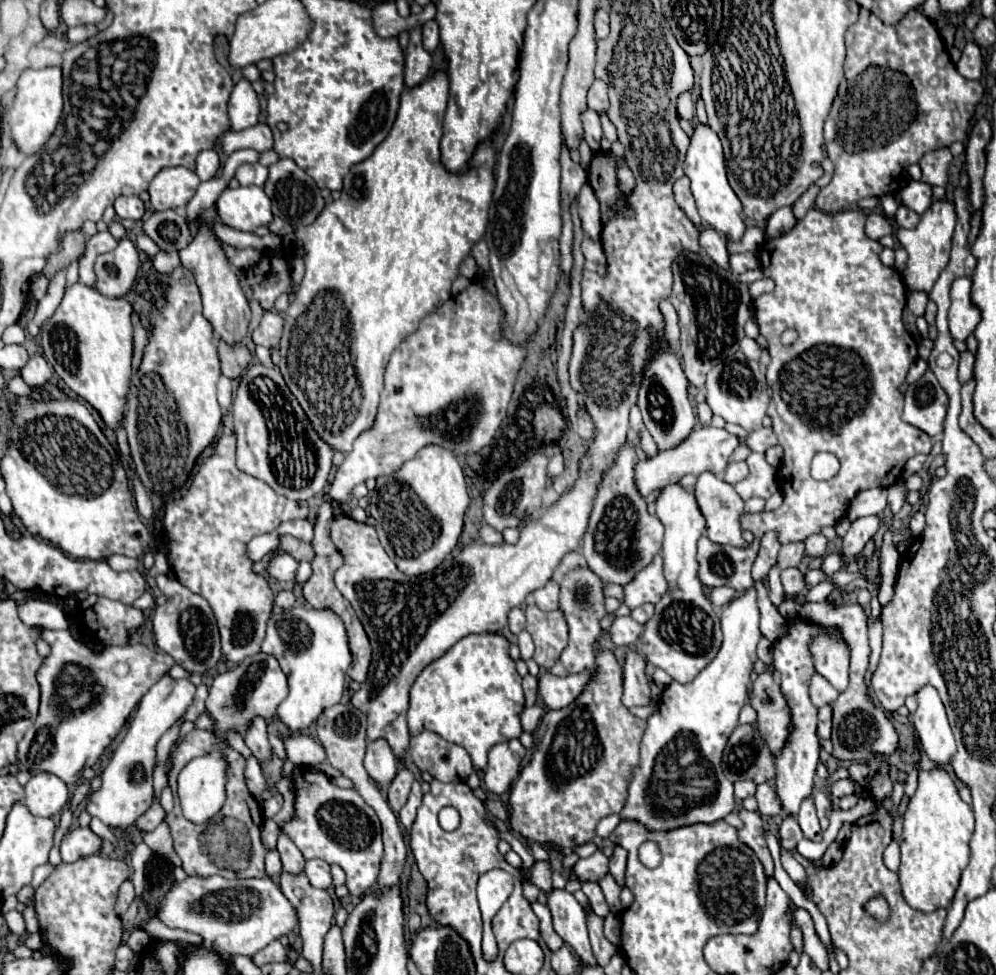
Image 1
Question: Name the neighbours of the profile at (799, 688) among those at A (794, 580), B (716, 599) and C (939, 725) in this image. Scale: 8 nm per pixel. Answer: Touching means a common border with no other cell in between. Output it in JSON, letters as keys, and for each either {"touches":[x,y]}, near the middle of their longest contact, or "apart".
{"A":"apart","B":"apart","C":"apart"}

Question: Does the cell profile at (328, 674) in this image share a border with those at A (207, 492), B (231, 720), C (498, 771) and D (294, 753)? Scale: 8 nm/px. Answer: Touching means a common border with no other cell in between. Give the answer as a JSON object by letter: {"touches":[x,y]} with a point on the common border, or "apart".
{"A":{"touches":[266,628]},"B":{"touches":[283,672]},"C":"apart","D":{"touches":[299,731]}}

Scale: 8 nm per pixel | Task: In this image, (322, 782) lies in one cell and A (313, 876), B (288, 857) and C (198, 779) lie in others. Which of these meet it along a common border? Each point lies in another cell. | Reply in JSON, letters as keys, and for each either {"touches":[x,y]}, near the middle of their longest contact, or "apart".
{"A":{"touches":[321,860]},"B":{"touches":[295,844]},"C":"apart"}

